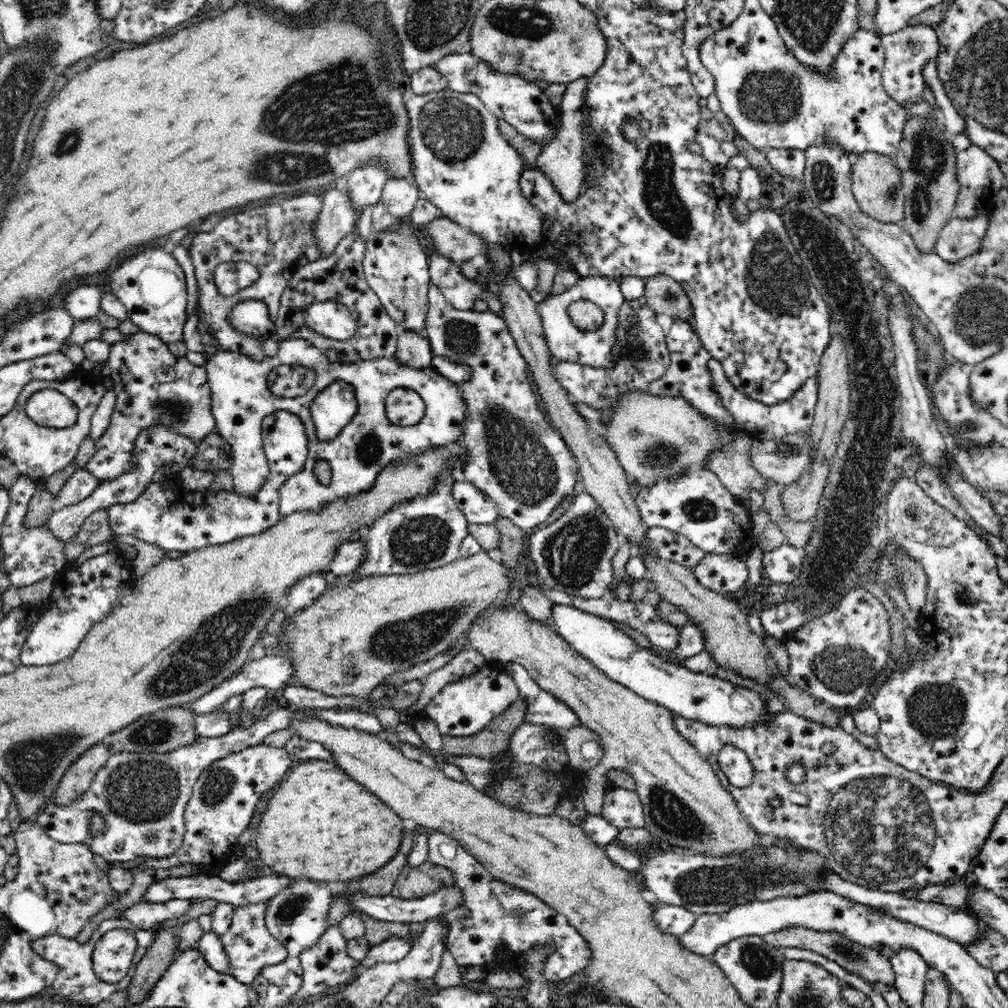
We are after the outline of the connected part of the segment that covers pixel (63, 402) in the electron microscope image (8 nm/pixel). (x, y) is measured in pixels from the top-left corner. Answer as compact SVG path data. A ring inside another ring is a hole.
M51 388L34 392L25 410L35 424L49 428L71 428L76 425L79 414L72 399Z

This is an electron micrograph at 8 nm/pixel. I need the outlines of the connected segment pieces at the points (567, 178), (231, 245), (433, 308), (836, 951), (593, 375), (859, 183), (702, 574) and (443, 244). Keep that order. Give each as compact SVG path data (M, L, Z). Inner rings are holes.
M582 78L567 84L562 103L559 104L562 126L560 126L555 137L552 137L551 141L544 146L533 167L534 169L540 169L540 172L552 181L552 185L556 187L556 192L566 203L574 202L581 193L581 171L584 170L584 163L580 158L581 143L584 142L584 137L581 136L581 127L582 120L585 118L585 92L589 82L588 78Z
M312 193L284 198L271 204L248 208L244 212L222 218L211 232L197 232L189 247L190 258L195 268L199 292L199 309L202 321L214 339L214 348L236 351L256 361L265 357L260 337L234 331L230 323L230 312L236 304L247 299L261 299L267 306L269 319L275 322L281 305L281 296L291 276L305 264L320 259L320 249L312 237L312 226L322 211L321 195ZM244 261L258 269L258 280L238 290L232 296L220 294L216 288L214 273L220 263Z
M431 284L428 287L427 297L429 309L424 334L431 343L433 356L445 356L452 362L467 364L472 371L470 380L457 384L463 393L463 401L468 404L464 432L457 441L460 451L467 454L462 461L460 478L492 498L499 509L500 517L507 518L525 531L532 529L548 520L548 516L559 504L565 500L571 502L571 498L579 493L581 486L578 483L579 473L574 457L568 451L560 432L554 430L540 412L536 394L532 393L532 386L526 377L527 362L518 350L503 317L490 310L458 310L444 298L436 285Z
M788 927L784 931L764 936L764 942L770 946L788 948L800 948L818 953L826 957L828 960L834 961L840 965L848 973L853 973L863 978L868 984L877 986L878 984L893 986L895 973L893 967L884 955L880 955L880 951L874 951L870 946L864 946L858 942L852 942L852 939L840 935L840 932L830 931L814 931L812 928L806 927Z
M643 299L625 300L618 312L616 342L613 346L615 365L611 369L594 369L580 363L555 361L552 376L568 391L572 400L598 411L613 410L620 400L620 394L625 391L647 391L652 380L662 378L670 366L670 349L656 316Z
M862 153L859 154L859 157L852 159L851 189L859 202L860 211L881 223L902 223L905 212L905 196L897 165L894 165L888 155L878 153Z
M706 553L700 564L691 568L702 586L714 592L738 594L748 583L746 562L739 556L715 556Z
M440 216L424 226L438 253L450 258L457 266L470 261L474 256L486 256L488 245L475 232L458 223Z

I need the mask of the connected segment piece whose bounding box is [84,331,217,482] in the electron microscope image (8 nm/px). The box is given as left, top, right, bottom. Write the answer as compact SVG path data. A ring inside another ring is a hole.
M138 331L110 346L107 372L113 382L116 407L109 428L95 442L96 453L84 467L101 482L133 470L135 439L143 429L164 425L196 444L217 432L205 367L172 354L167 345L156 335Z

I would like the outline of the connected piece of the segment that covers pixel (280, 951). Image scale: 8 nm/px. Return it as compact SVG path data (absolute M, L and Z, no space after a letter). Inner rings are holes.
M267 902L236 907L231 921L230 929L220 937L226 955L230 959L229 974L238 982L251 984L260 975L260 971L268 966L283 962L288 955L285 946L270 935L267 930L264 916L266 916Z

